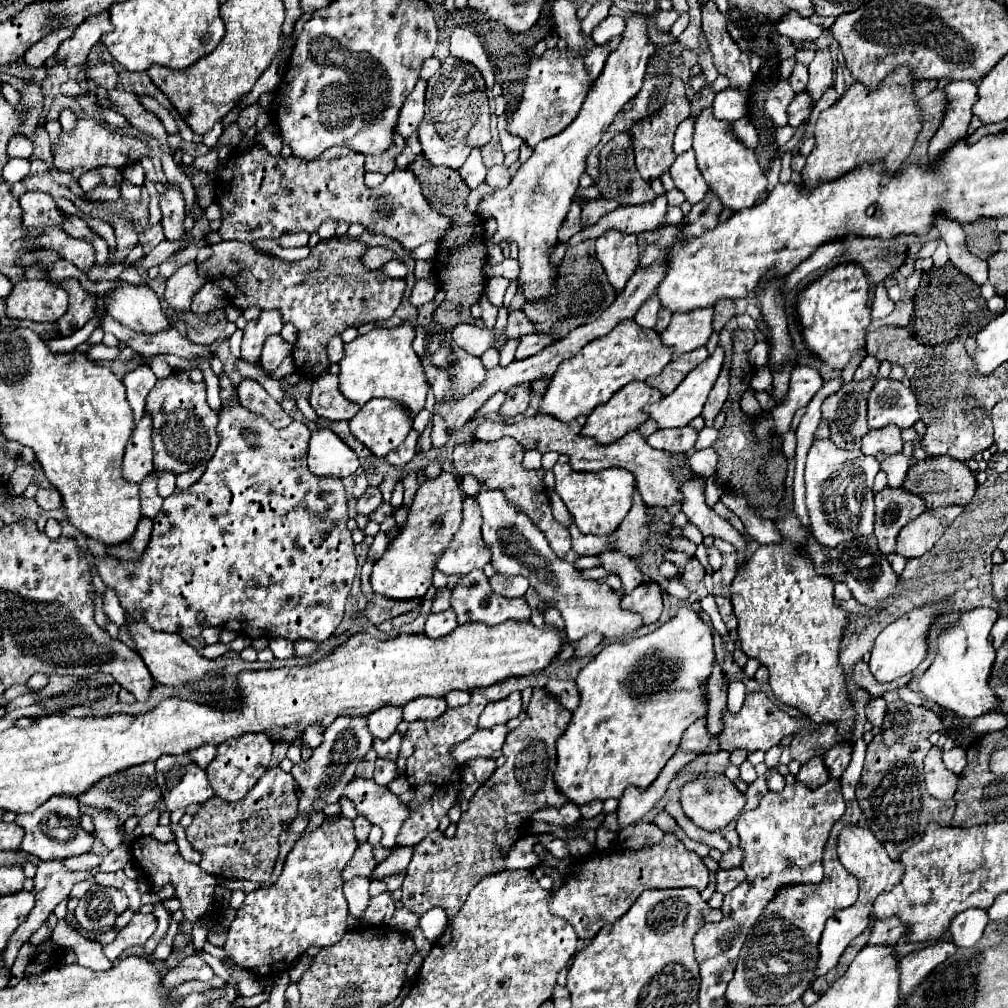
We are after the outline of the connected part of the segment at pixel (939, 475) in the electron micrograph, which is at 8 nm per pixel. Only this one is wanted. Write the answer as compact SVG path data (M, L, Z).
M934 456L934 458L924 458L912 464L906 472L906 480L902 488L920 496L928 508L940 508L940 506L950 506L950 504L966 506L976 492L976 478L964 462L954 460L950 456Z

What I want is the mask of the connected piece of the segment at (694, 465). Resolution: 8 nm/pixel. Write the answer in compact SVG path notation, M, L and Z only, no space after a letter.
M702 448L702 450L696 450L690 458L688 458L688 464L690 468L700 474L700 476L712 476L716 472L716 462L718 462L718 454L714 448Z

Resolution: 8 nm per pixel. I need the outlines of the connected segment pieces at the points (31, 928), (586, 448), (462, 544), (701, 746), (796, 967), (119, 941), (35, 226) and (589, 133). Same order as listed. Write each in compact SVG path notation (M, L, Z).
M54 858L54 860L44 860L44 862L38 864L38 872L36 872L36 876L34 876L36 906L32 908L30 916L18 926L16 934L12 934L12 938L10 938L10 942L8 942L8 950L4 950L4 954L2 954L2 956L4 956L4 966L12 968L12 962L14 962L14 958L16 958L20 946L22 946L26 940L30 940L30 936L48 920L48 916L54 912L56 904L60 904L62 900L66 900L66 898L70 896L72 886L78 884L78 882L82 882L82 880L86 880L86 878L90 878L90 876L92 876L92 874L88 874L88 872L72 872L72 870L68 870L68 868L62 864L62 860L56 860L56 858Z
M536 414L532 418L524 418L522 422L516 424L502 424L502 422L482 422L476 430L476 438L484 440L484 442L494 442L500 440L504 436L512 436L516 438L526 450L540 450L544 452L558 452L558 454L568 454L570 456L570 466L576 472L600 472L606 468L626 468L634 474L636 484L638 484L638 492L644 500L646 506L672 506L676 502L682 502L682 492L680 492L680 484L678 478L674 476L674 464L672 452L660 452L654 450L646 444L646 440L642 438L642 434L636 432L628 432L624 438L612 442L612 444L598 444L594 438L586 438L580 434L582 426L572 420L568 424L562 424L560 420L556 420L554 416L544 416L544 414Z
M468 496L464 500L462 526L460 526L456 538L452 540L452 546L444 552L444 556L436 564L436 568L440 572L444 572L448 576L450 574L466 576L472 570L484 568L490 562L492 552L486 546L486 542L482 540L480 526L482 526L480 508L476 506L476 500L472 496Z
M702 718L700 722L694 722L692 726L688 726L688 730L682 736L680 742L680 750L692 750L692 752L704 752L706 746L710 744L712 736L706 730L706 718Z
M858 738L854 742L852 762L844 772L844 776L840 778L848 812L840 822L836 822L836 828L832 828L830 832L824 850L824 882L820 886L794 886L794 888L788 886L788 890L780 890L780 894L776 894L776 898L764 908L760 922L752 930L752 938L748 938L748 942L744 942L744 950L740 950L736 974L726 990L728 1006L770 1006L770 1004L784 1006L796 1002L806 992L808 984L814 978L814 970L818 964L818 940L822 936L826 920L834 916L834 912L848 908L856 902L858 882L838 862L836 842L842 828L846 826L868 828L868 822L854 796L856 784L862 774L864 754L866 754L866 742L864 738Z
M134 912L132 920L126 928L122 928L116 936L116 940L108 946L104 946L104 954L110 962L116 962L120 954L130 946L142 946L152 934L156 932L156 916L154 914L140 914Z
M26 192L20 196L20 206L22 206L22 220L28 230L40 230L48 226L62 226L64 214L56 208L54 200L46 192Z
M640 14L630 16L626 20L626 30L622 32L620 46L610 52L602 74L590 86L590 92L574 122L560 134L542 140L534 148L532 158L520 166L508 188L494 190L478 202L476 212L484 218L496 218L500 224L500 238L520 246L518 262L522 264L522 272L518 280L524 282L526 300L532 302L546 298L556 284L556 270L550 266L548 256L558 242L558 228L566 218L572 196L578 188L578 180L586 170L586 158L590 150L600 142L622 106L640 92L648 60L654 56L654 52L656 44L648 38L646 18Z

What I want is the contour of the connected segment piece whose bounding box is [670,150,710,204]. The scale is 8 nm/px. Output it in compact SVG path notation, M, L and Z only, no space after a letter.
M688 150L674 160L674 164L670 166L670 176L672 176L676 188L680 192L684 192L684 196L690 204L700 202L706 196L706 192L710 190L696 166L694 150Z

